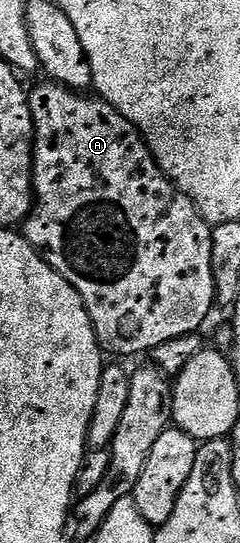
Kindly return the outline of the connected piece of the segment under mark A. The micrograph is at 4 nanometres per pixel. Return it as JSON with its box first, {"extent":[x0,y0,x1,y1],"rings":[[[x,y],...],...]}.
{"extent":[21,84,217,357],"rings":[[[46,84],[37,86],[35,90],[32,88],[29,93],[31,118],[35,124],[35,158],[31,168],[31,187],[35,194],[35,203],[31,214],[21,226],[23,237],[49,263],[49,267],[53,267],[83,296],[91,322],[95,325],[99,347],[108,354],[116,353],[119,357],[131,357],[134,353],[147,355],[151,350],[161,347],[161,343],[169,343],[169,339],[199,333],[215,305],[217,296],[213,279],[212,226],[199,214],[194,203],[184,193],[180,193],[175,184],[163,174],[135,125],[122,117],[108,101],[83,91],[67,89],[64,85]]]}

